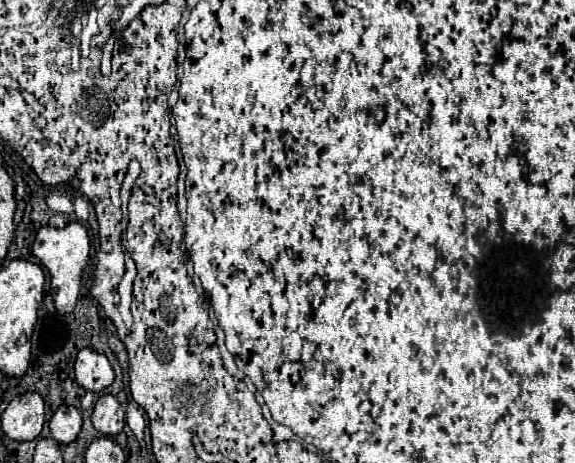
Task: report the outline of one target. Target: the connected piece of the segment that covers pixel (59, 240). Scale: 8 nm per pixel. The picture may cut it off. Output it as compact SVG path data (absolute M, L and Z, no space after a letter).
M72 221L62 229L42 227L38 231L36 239L34 239L32 253L50 273L50 295L52 295L54 305L56 305L60 315L72 313L72 309L76 305L76 299L78 299L78 293L80 293L82 271L84 271L84 267L88 263L88 251L90 251L88 233L78 221Z

